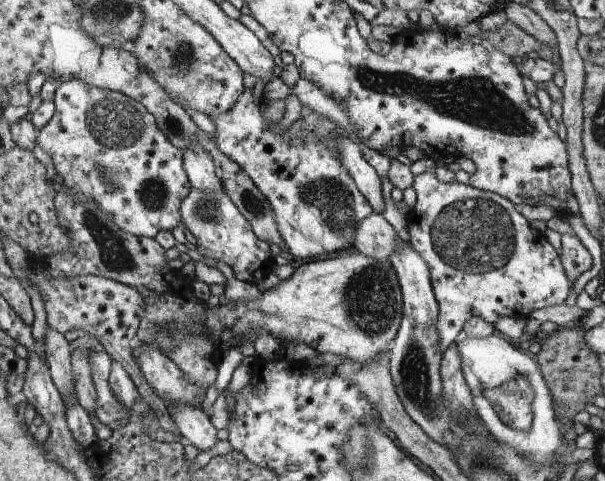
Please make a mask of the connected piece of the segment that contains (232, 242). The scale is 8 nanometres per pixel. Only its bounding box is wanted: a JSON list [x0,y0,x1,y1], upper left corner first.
[181,184,276,286]

